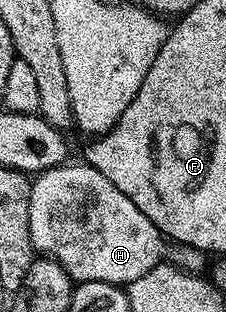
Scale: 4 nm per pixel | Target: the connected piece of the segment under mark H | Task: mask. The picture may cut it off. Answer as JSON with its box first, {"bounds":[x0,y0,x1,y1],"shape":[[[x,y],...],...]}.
{"bounds":[29,162,209,286],"shape":[[[86,162],[59,164],[47,172],[38,173],[31,180],[29,238],[32,249],[40,257],[57,261],[75,282],[92,280],[128,286],[164,261],[194,274],[202,273],[209,264],[208,253],[196,248],[171,246],[167,252],[167,237],[149,222],[149,218],[145,218],[145,214],[141,214],[141,210],[137,210],[137,206],[133,206],[133,202],[129,202],[129,198],[125,198],[125,194],[121,194],[121,190],[117,190],[117,186],[113,186],[113,182],[109,182],[109,178],[105,178],[105,174]]]}

